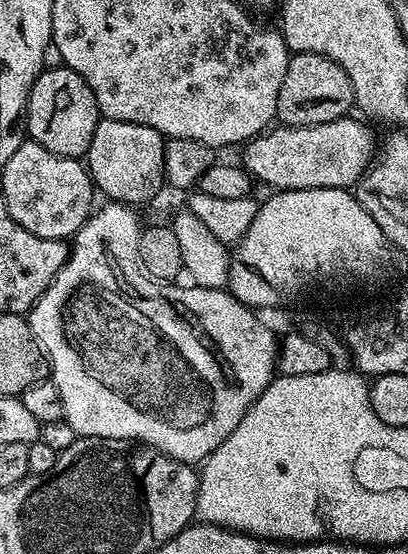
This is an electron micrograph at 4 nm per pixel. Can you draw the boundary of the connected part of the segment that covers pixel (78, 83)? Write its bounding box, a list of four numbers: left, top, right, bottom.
[25,66,101,160]

